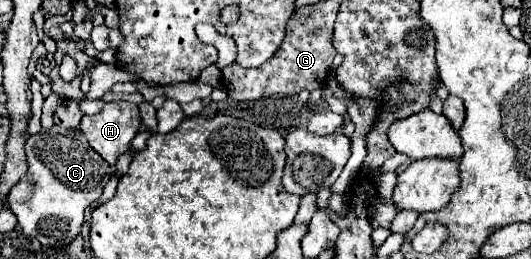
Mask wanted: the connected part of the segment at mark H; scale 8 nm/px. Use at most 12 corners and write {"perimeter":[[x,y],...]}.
{"perimeter":[[111,101],[81,119],[87,143],[109,163],[129,149],[139,107]]}

